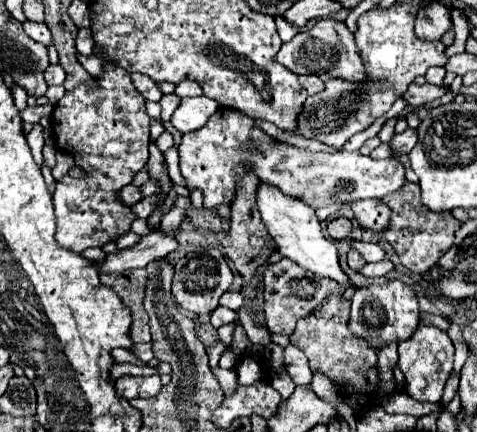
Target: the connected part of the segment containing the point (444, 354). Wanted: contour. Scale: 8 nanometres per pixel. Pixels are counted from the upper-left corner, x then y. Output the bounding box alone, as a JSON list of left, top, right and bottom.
[398,322,454,402]

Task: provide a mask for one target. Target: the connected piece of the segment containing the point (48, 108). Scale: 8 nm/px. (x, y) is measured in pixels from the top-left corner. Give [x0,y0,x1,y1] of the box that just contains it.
[20,104,52,124]

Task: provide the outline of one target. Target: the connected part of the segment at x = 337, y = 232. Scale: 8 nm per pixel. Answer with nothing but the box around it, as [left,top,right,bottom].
[328,218,352,238]

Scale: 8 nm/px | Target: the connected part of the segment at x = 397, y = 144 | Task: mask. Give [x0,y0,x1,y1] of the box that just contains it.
[390,128,416,156]

